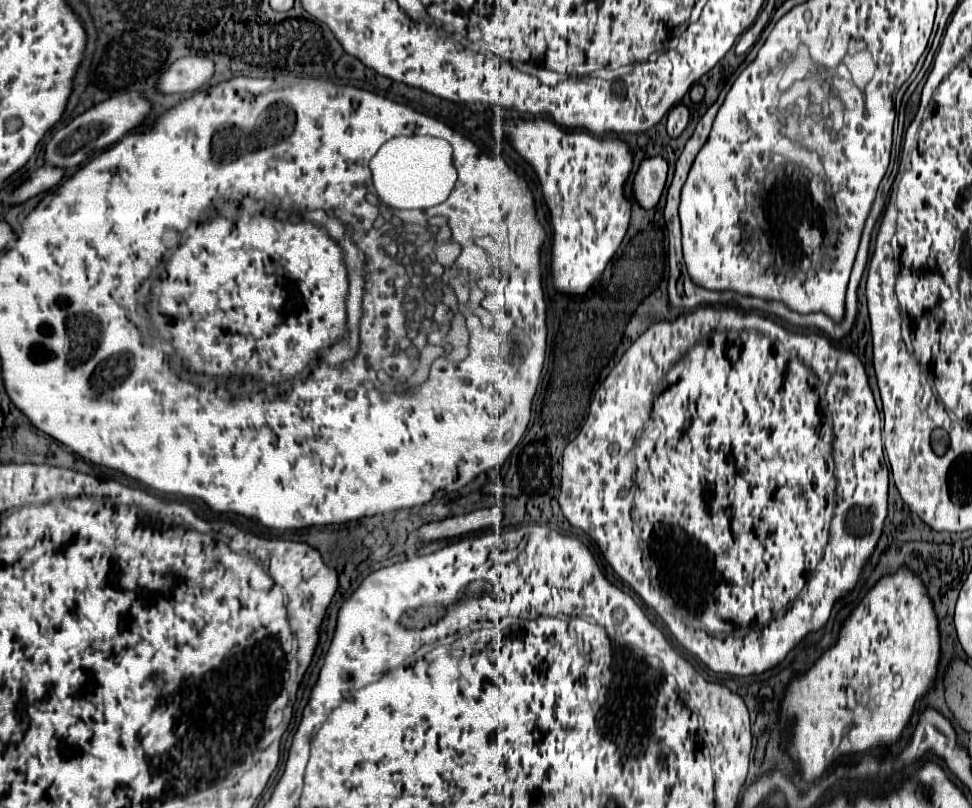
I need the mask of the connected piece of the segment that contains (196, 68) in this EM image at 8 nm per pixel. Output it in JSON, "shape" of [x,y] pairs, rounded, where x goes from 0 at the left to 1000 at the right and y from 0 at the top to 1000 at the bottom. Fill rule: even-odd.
{"shape":[[[187,71],[171,83],[163,110],[167,115],[200,115],[220,93],[220,75],[212,71]]]}

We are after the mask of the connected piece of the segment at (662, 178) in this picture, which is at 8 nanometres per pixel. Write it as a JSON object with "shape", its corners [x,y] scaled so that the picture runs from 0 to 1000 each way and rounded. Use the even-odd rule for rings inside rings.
{"shape":[[[681,194],[663,197],[652,219],[652,246],[663,259],[677,254],[687,222],[687,202]]]}

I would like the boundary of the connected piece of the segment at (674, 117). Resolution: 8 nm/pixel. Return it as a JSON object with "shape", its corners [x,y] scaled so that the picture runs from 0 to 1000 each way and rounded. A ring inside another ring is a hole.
{"shape":[[[698,127],[698,130],[687,140],[687,155],[685,155],[687,167],[689,167],[689,170],[698,170],[698,167],[706,160],[708,150],[710,150],[710,137],[708,137],[708,132],[702,130],[702,127]]]}

